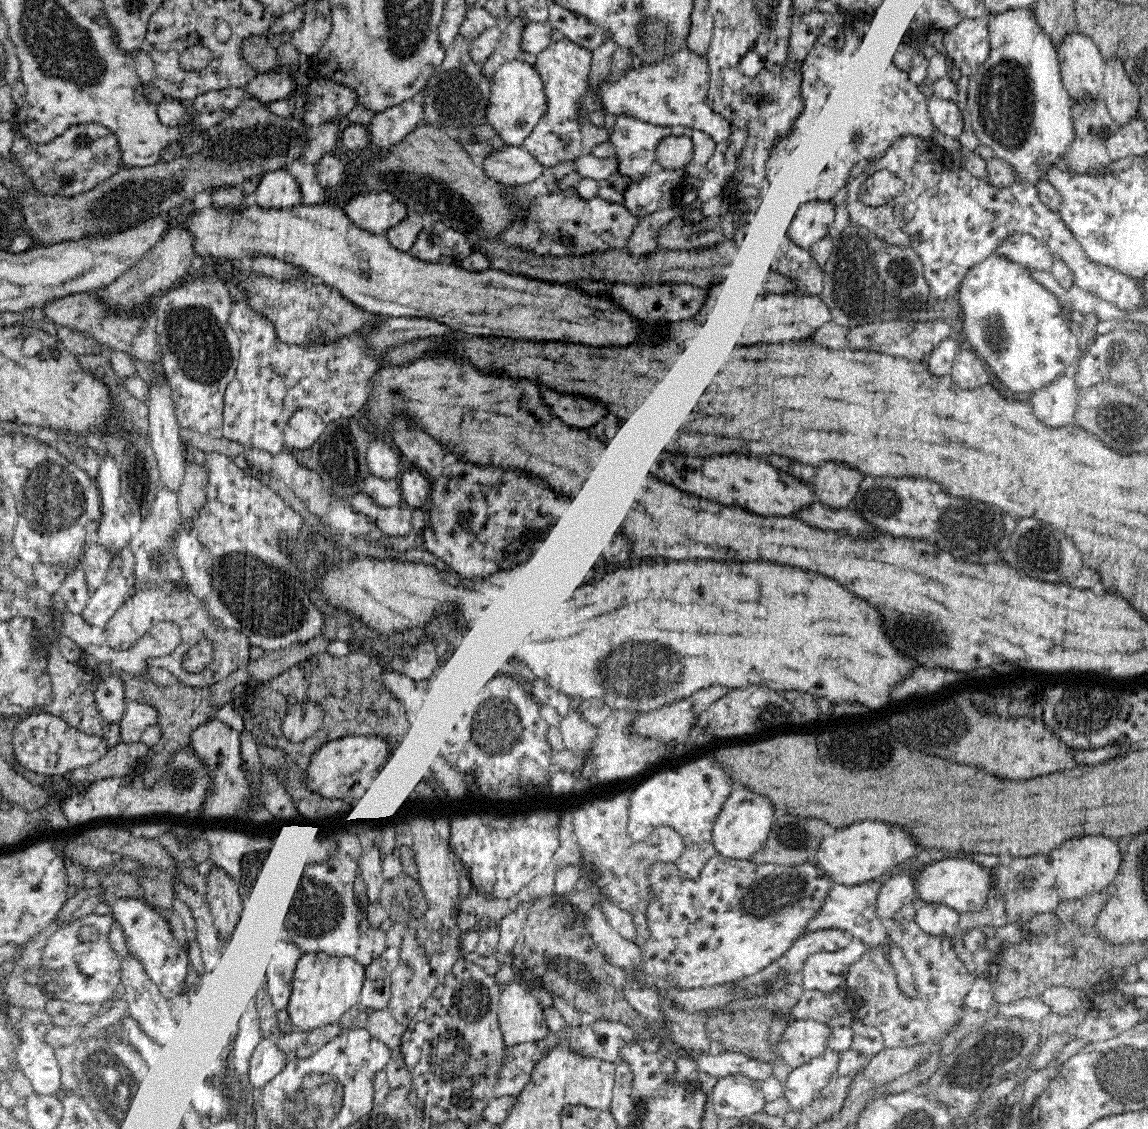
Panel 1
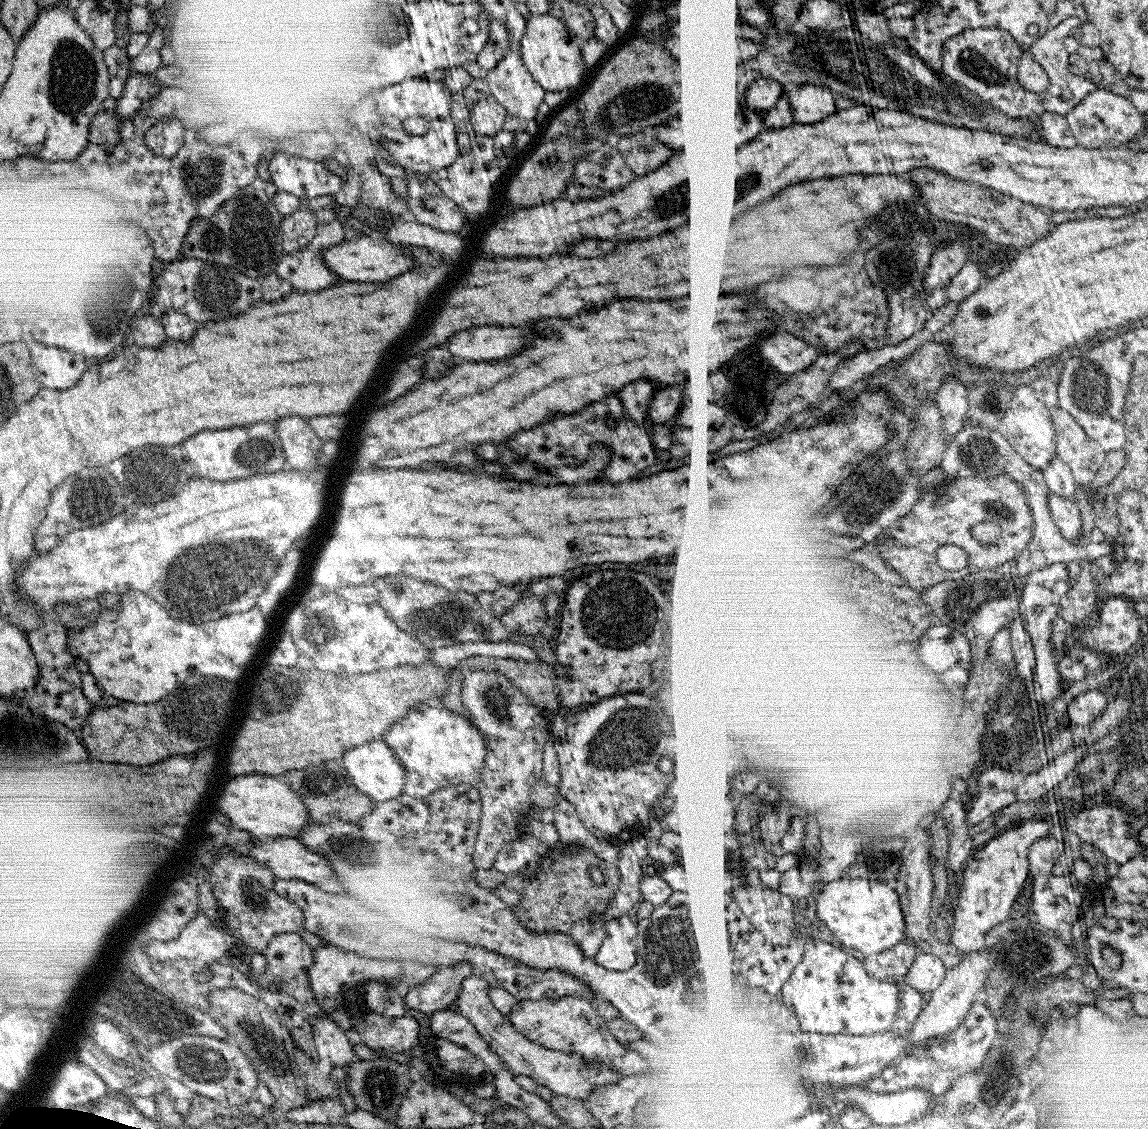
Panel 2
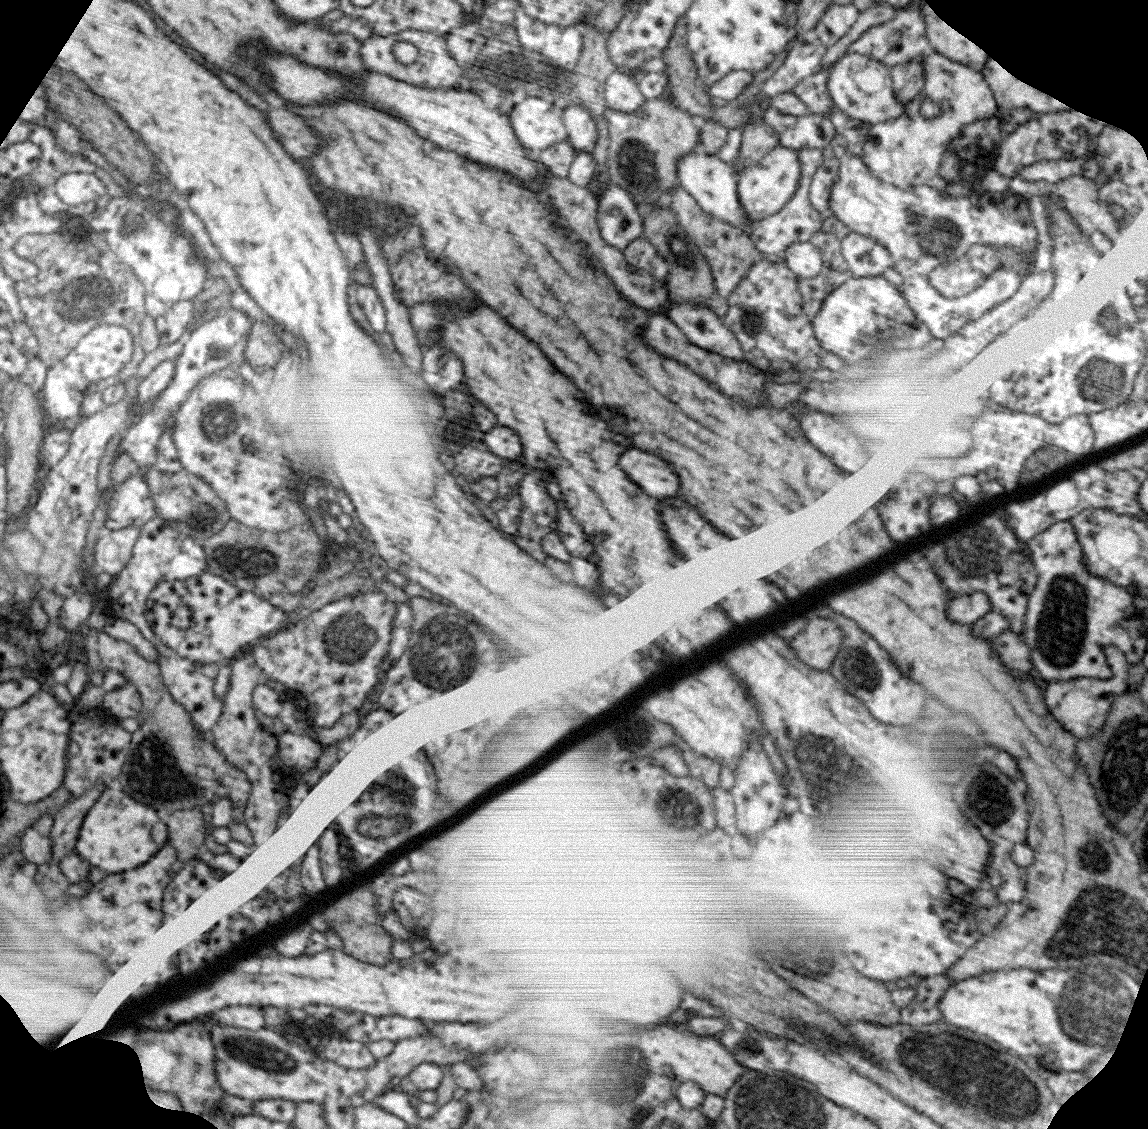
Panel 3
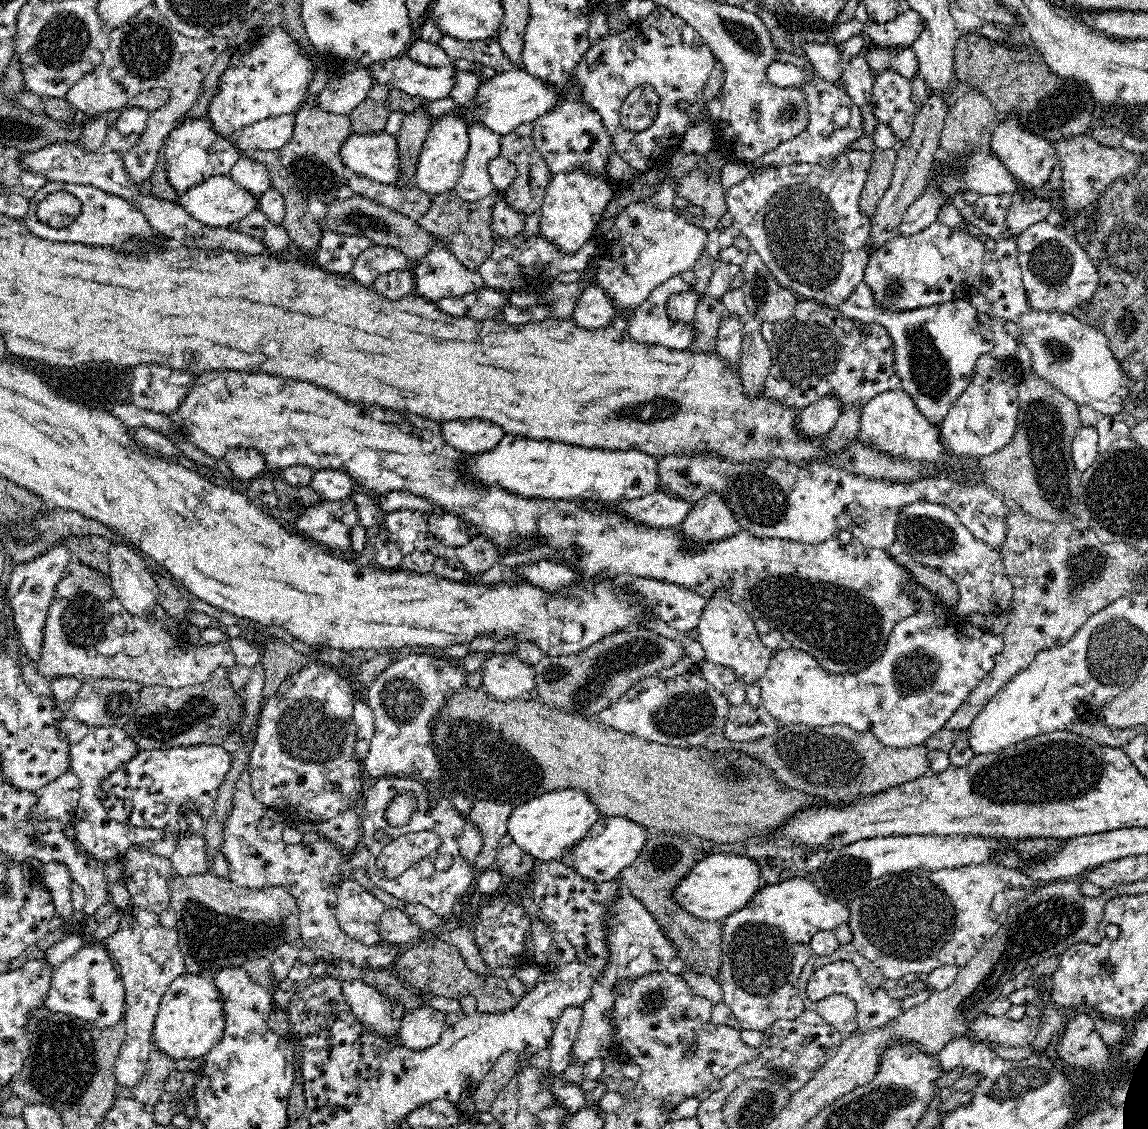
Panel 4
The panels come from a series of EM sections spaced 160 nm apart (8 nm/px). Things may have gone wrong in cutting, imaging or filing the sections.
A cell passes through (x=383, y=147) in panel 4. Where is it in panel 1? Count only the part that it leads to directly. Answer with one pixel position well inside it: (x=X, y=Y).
(x=510, y=165)

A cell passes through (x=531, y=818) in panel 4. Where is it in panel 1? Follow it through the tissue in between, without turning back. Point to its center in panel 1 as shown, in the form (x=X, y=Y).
(x=687, y=793)

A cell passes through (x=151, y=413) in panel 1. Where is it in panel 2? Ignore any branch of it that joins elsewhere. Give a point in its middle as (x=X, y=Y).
(x=952, y=398)

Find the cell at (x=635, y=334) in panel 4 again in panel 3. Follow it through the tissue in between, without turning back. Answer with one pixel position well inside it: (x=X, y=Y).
(x=904, y=514)

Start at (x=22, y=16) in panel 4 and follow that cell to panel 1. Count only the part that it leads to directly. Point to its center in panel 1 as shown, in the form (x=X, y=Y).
(x=128, y=5)

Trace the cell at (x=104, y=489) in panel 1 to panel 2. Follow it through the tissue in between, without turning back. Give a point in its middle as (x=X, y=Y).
(x=1031, y=432)

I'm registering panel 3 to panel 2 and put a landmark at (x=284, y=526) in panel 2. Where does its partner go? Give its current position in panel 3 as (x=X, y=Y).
(x=814, y=727)

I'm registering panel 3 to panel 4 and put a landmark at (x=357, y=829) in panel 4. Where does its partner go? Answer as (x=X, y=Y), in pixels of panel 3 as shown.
(x=339, y=745)

